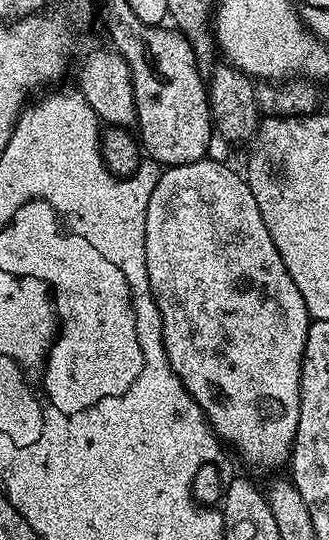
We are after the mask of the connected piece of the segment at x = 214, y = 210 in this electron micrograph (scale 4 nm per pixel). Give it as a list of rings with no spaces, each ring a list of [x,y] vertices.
[[[212,160],[167,166],[161,172],[158,183],[154,183],[144,224],[146,275],[150,279],[152,298],[160,312],[160,334],[164,340],[164,350],[176,377],[184,384],[186,391],[190,391],[198,407],[202,407],[209,425],[221,442],[228,444],[229,441],[248,465],[257,465],[260,469],[276,469],[279,465],[289,464],[292,440],[298,427],[300,368],[310,324],[308,308],[302,299],[302,291],[294,287],[294,279],[290,279],[290,271],[286,271],[286,263],[282,263],[282,255],[278,255],[278,247],[274,247],[274,239],[270,239],[270,231],[266,231],[266,223],[262,223],[262,211],[258,211],[258,203],[254,203],[254,195],[247,180],[241,174],[239,177],[230,166]]]

